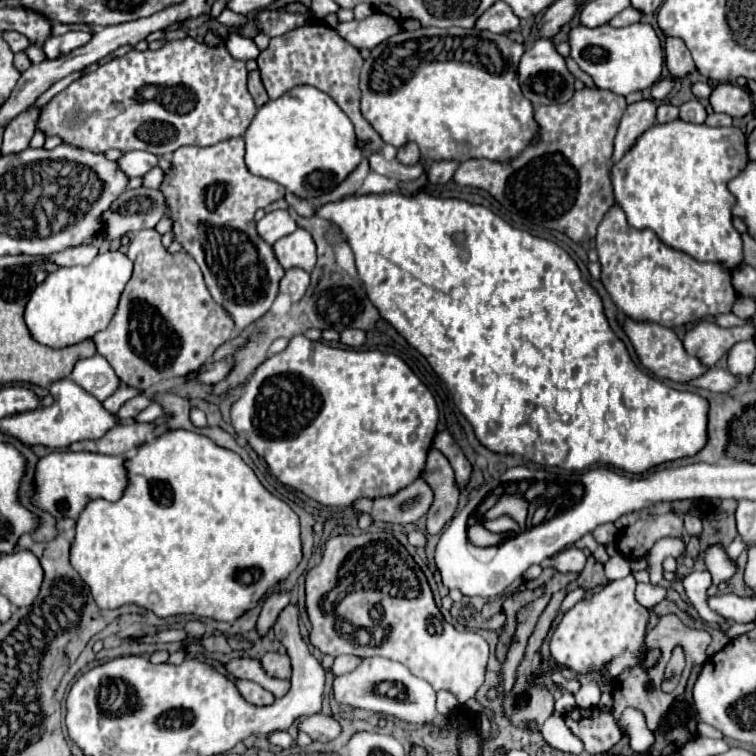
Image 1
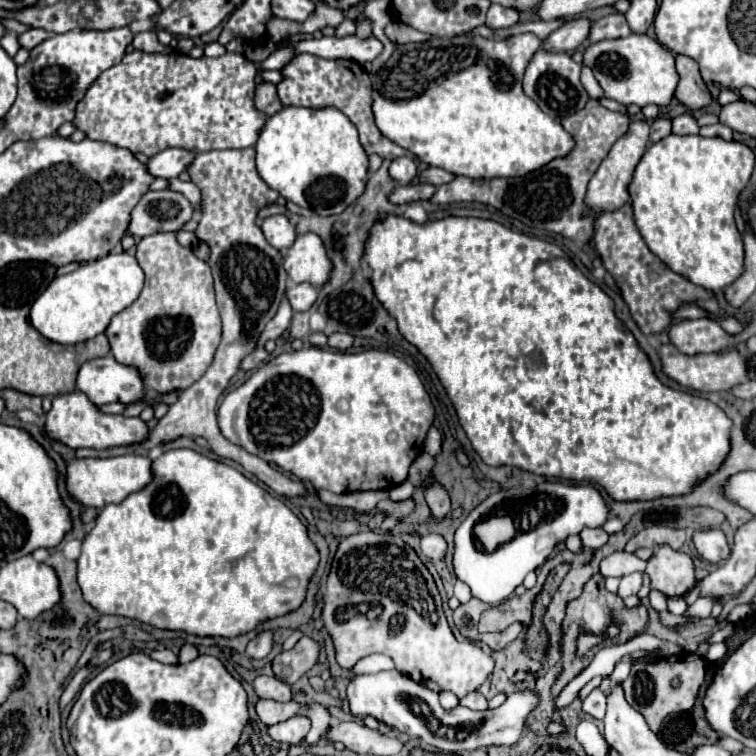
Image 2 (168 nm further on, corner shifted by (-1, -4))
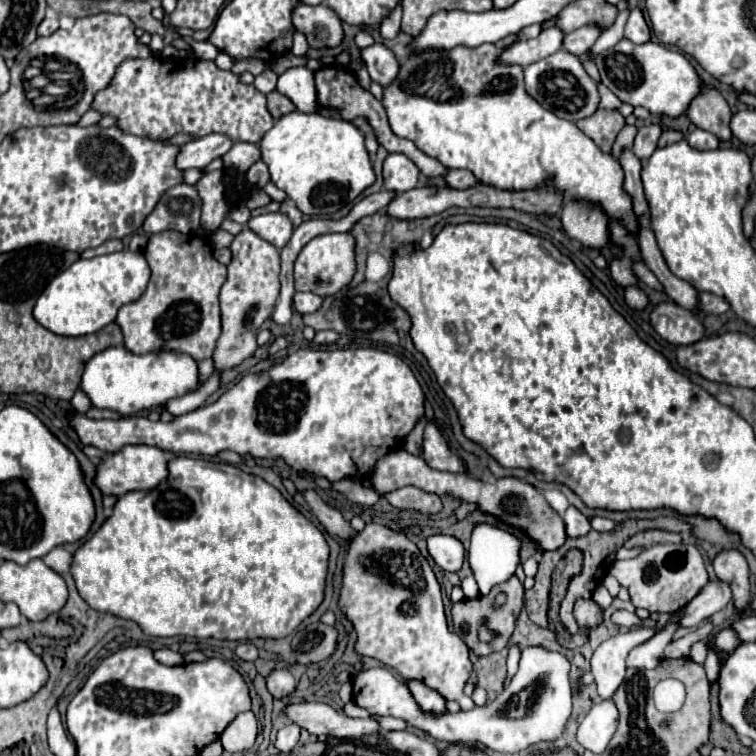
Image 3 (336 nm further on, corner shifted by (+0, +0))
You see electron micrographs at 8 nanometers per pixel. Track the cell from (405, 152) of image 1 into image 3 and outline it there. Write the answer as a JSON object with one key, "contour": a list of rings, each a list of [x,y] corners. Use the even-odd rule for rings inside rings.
{"contour":[[[389,154],[383,162],[383,188],[395,194],[403,194],[415,188],[419,178],[417,166],[405,154]]]}

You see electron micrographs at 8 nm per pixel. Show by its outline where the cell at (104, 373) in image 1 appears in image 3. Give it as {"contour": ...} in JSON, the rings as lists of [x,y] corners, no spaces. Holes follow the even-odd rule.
{"contour":[[[123,344],[111,346],[95,354],[87,364],[81,378],[81,390],[89,396],[93,408],[113,410],[121,416],[135,416],[151,408],[159,408],[165,402],[197,390],[199,364],[189,354],[163,350],[133,354]]]}

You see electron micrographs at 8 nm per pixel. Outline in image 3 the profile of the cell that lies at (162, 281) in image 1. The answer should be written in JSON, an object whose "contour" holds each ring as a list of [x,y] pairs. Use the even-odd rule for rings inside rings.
{"contour":[[[175,230],[159,232],[149,236],[145,258],[151,266],[151,280],[145,294],[125,304],[117,314],[117,324],[125,336],[125,348],[135,354],[147,354],[151,350],[179,350],[191,354],[197,362],[209,358],[221,336],[221,312],[219,312],[219,290],[227,278],[227,268],[213,258],[213,248],[199,236],[185,236]]]}

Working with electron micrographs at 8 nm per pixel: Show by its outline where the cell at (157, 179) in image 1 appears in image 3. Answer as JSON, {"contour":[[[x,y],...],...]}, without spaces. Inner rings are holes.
{"contour":[[[221,170],[205,172],[205,176],[197,184],[199,196],[203,198],[203,214],[201,214],[201,228],[207,236],[215,234],[221,228],[221,222],[227,218],[229,206],[223,202],[225,182]]]}

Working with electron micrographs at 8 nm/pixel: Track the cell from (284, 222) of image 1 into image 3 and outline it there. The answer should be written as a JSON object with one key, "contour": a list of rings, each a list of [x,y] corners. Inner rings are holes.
{"contour":[[[269,212],[269,214],[255,216],[247,222],[247,228],[253,230],[263,240],[267,240],[269,244],[277,246],[279,250],[289,242],[291,232],[293,232],[293,224],[281,212]]]}

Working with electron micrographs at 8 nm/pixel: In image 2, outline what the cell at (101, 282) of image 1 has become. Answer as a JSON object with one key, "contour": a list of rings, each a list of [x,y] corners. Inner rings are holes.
{"contour":[[[120,252],[98,258],[78,270],[54,278],[30,310],[32,326],[50,342],[80,344],[106,330],[112,316],[130,306],[144,284],[144,272],[134,256]]]}

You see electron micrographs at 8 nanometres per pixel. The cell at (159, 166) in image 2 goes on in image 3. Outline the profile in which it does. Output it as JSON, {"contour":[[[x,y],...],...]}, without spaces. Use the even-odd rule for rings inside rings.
{"contour":[[[209,134],[195,142],[187,142],[181,146],[177,166],[181,170],[205,168],[211,160],[225,156],[233,144],[235,142],[227,134]]]}

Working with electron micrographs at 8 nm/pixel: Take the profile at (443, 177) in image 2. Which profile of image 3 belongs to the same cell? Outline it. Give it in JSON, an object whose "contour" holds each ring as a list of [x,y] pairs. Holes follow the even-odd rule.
{"contour":[[[449,170],[447,176],[445,176],[447,184],[451,188],[459,188],[459,190],[465,190],[465,188],[473,188],[479,184],[479,180],[469,172],[469,170]]]}

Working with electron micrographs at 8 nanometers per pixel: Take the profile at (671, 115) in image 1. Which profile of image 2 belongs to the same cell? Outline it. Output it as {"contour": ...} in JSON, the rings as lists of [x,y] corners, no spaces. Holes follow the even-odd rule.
{"contour":[[[656,118],[652,122],[652,132],[650,132],[650,142],[658,142],[660,138],[666,138],[672,132],[672,122],[670,118]]]}

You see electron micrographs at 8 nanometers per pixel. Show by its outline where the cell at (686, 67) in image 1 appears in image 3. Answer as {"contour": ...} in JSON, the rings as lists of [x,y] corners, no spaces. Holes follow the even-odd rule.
{"contour":[[[705,86],[703,94],[699,94],[689,110],[687,110],[689,120],[711,134],[715,134],[721,142],[729,142],[733,138],[729,122],[731,122],[731,108],[725,102],[725,98],[711,86]]]}

